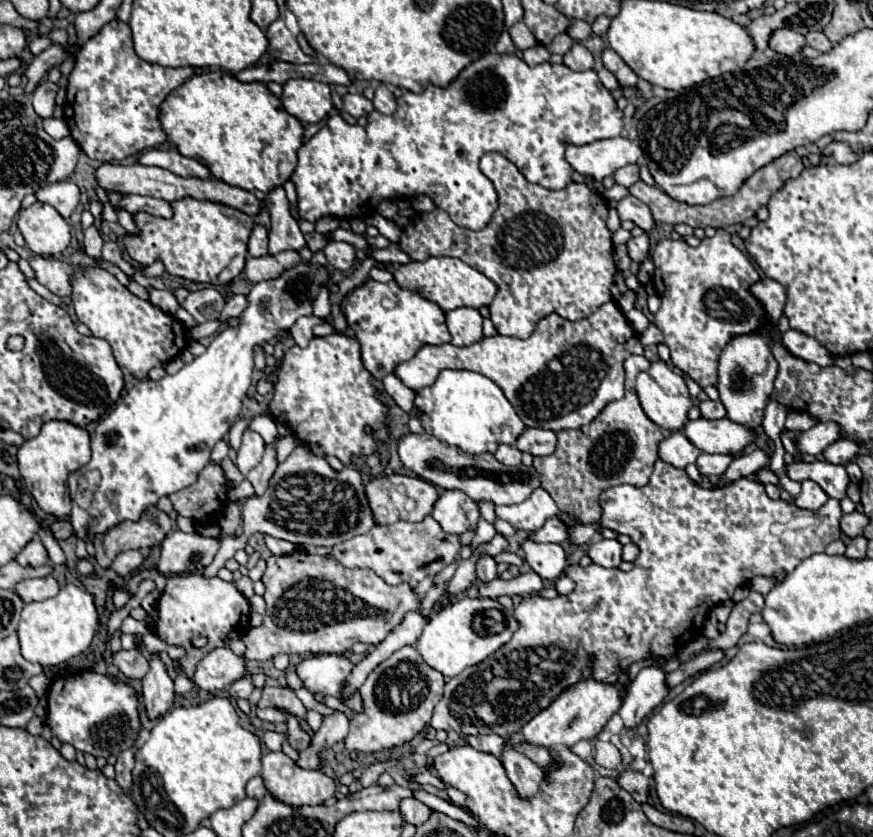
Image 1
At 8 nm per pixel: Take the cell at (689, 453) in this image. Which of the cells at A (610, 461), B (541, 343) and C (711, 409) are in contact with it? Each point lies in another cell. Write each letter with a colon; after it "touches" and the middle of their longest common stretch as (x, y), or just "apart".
A: touches (658, 447)
B: apart
C: apart

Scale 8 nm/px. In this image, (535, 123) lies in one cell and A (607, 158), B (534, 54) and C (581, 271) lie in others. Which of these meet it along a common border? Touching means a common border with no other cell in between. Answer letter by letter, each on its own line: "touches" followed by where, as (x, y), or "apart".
A: touches (585, 144)
B: touches (533, 66)
C: touches (496, 191)

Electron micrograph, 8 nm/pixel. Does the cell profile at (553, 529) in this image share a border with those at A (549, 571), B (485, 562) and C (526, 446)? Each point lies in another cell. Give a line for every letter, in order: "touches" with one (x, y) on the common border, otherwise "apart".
A: touches (541, 542)
B: apart
C: apart

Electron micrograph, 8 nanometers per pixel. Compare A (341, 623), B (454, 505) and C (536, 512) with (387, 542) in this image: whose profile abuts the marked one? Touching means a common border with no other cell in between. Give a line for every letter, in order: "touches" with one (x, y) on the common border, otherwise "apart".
A: touches (373, 572)
B: touches (442, 528)
C: apart

